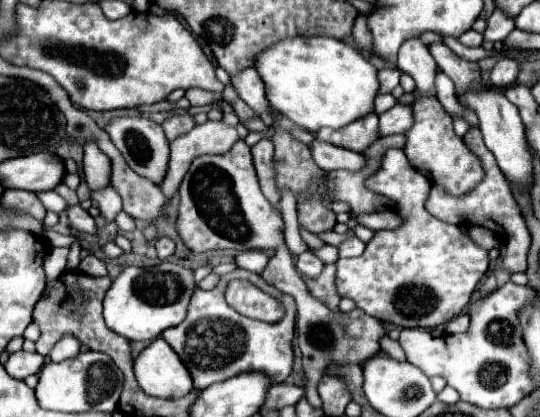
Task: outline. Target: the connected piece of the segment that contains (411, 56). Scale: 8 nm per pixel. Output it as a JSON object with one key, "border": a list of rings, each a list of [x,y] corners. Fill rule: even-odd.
{"border":[[[409,39],[399,49],[399,61],[397,67],[411,75],[415,79],[415,91],[405,93],[399,103],[415,103],[421,97],[435,97],[435,75],[437,75],[437,63],[433,61],[433,55],[429,53],[427,45],[423,45],[419,39]]]}

